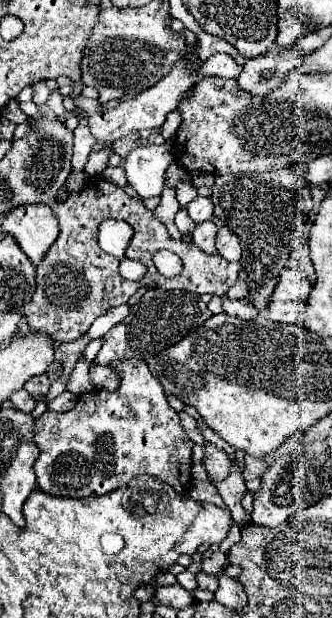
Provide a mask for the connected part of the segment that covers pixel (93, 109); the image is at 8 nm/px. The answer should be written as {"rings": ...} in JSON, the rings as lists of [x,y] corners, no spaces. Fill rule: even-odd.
{"rings":[[[81,95],[81,99],[75,99],[75,101],[77,101],[77,105],[79,105],[87,115],[97,113],[97,111],[103,111],[103,105],[101,105],[97,99],[87,99],[87,97]]]}

